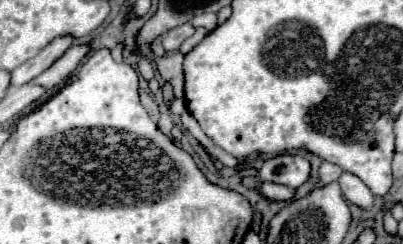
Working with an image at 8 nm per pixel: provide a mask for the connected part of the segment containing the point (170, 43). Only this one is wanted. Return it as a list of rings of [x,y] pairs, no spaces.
[[[188,22],[188,24],[182,24],[182,26],[174,28],[174,30],[170,30],[170,32],[164,36],[162,44],[164,44],[166,50],[178,50],[180,44],[182,44],[186,38],[190,38],[192,34],[194,34],[194,26]]]

